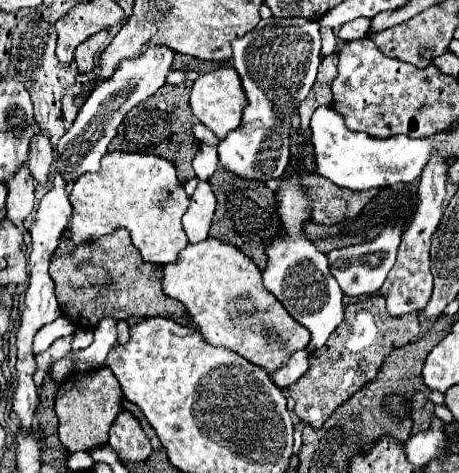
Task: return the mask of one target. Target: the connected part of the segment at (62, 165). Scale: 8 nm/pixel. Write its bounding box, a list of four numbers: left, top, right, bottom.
[57,46,175,182]

